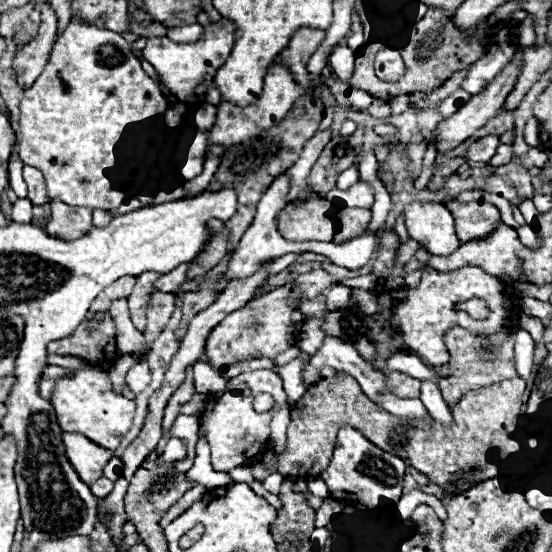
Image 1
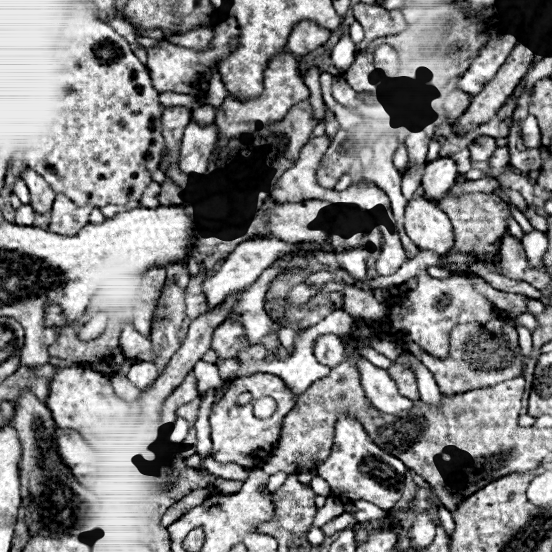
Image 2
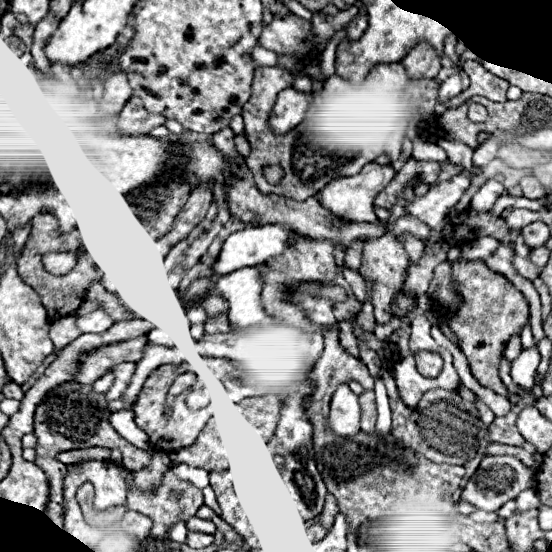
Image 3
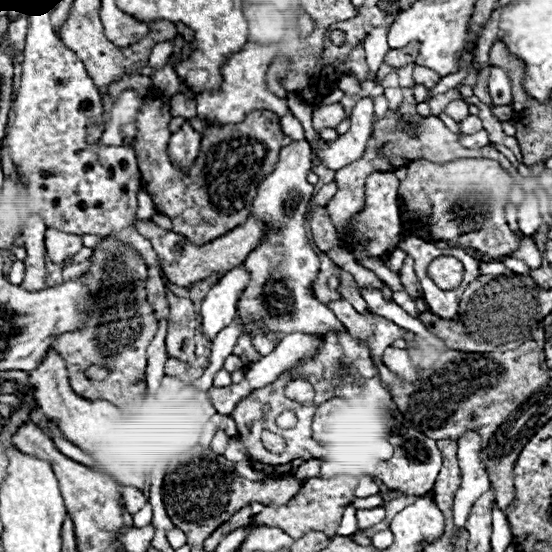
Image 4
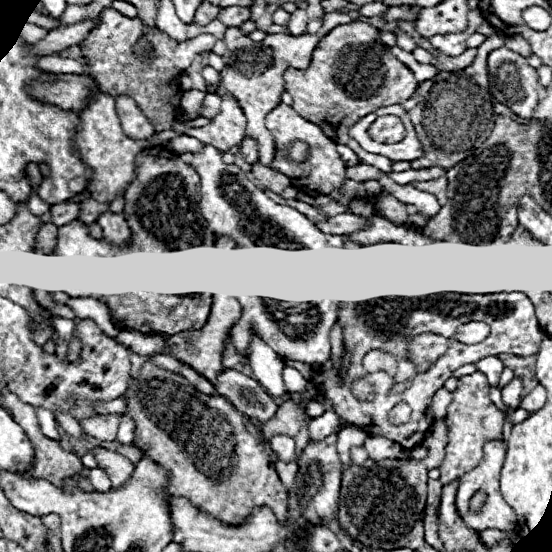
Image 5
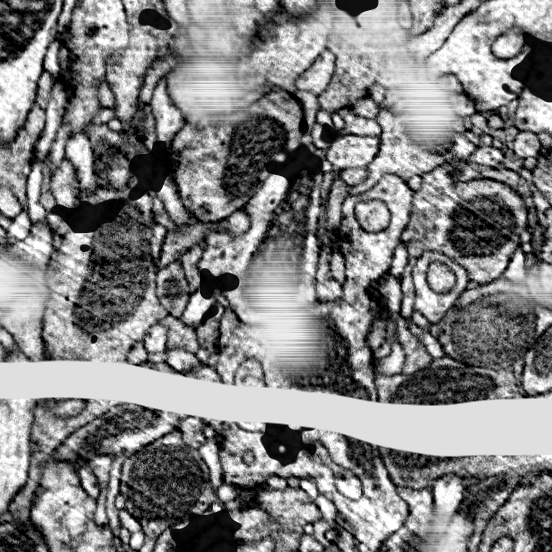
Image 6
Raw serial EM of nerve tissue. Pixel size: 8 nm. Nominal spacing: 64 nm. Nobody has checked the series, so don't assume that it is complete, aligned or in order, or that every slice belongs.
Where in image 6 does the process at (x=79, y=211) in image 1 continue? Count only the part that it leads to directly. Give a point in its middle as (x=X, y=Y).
(x=65, y=184)

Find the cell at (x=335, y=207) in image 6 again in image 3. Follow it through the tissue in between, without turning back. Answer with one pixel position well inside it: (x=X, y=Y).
(x=353, y=258)

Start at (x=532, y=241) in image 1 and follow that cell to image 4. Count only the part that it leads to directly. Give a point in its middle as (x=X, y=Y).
(x=530, y=219)

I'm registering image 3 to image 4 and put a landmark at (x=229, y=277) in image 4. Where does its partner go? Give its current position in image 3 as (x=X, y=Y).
(x=260, y=235)

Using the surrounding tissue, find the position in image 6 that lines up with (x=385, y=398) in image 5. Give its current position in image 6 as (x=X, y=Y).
(x=252, y=436)

